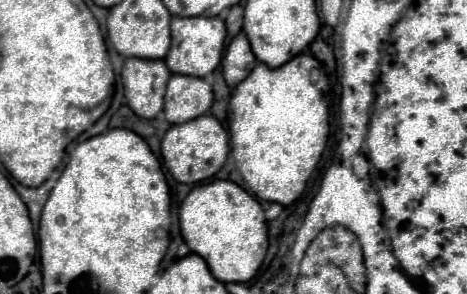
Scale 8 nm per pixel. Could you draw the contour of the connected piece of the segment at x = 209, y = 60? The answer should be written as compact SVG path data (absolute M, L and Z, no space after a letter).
M172 18L172 48L166 56L166 66L172 74L190 74L196 78L204 78L208 72L212 72L220 60L224 50L224 38L226 38L226 26L220 18Z

